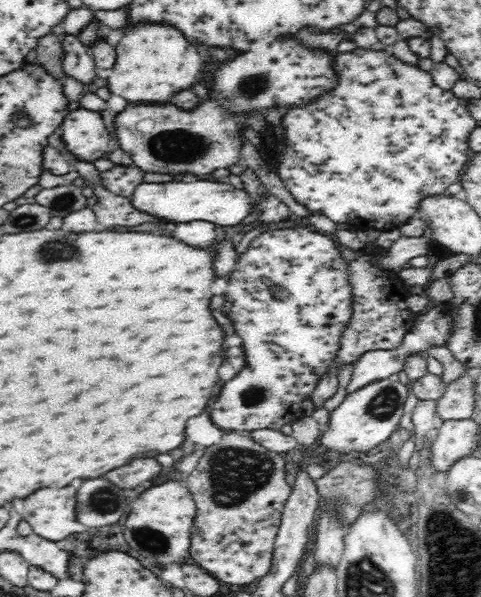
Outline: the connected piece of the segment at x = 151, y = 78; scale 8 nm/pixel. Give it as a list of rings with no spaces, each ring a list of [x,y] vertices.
[[[148,19],[127,22],[121,28],[124,35],[115,45],[116,65],[108,77],[111,93],[136,103],[168,101],[175,91],[188,89],[191,83],[196,83],[203,61],[182,30],[168,22]]]

